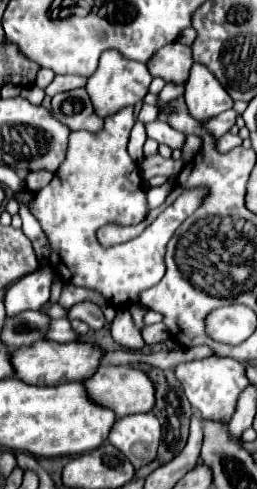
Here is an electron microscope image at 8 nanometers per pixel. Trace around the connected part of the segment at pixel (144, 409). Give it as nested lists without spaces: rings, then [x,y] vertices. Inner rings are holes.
[[[100,365],[90,379],[82,381],[82,385],[86,389],[88,399],[92,399],[100,407],[114,411],[116,419],[134,415],[134,413],[148,413],[148,411],[152,411],[152,405],[154,405],[154,387],[150,385],[150,379],[146,377],[146,373],[142,373],[140,369],[134,369],[134,367]]]

